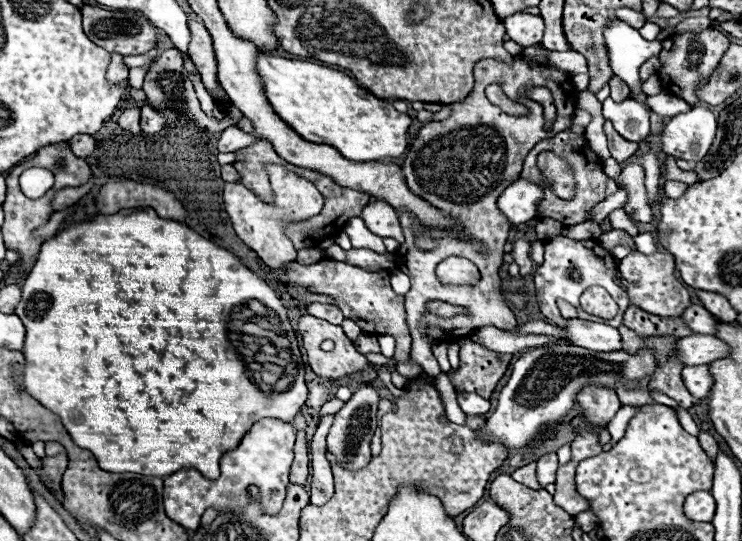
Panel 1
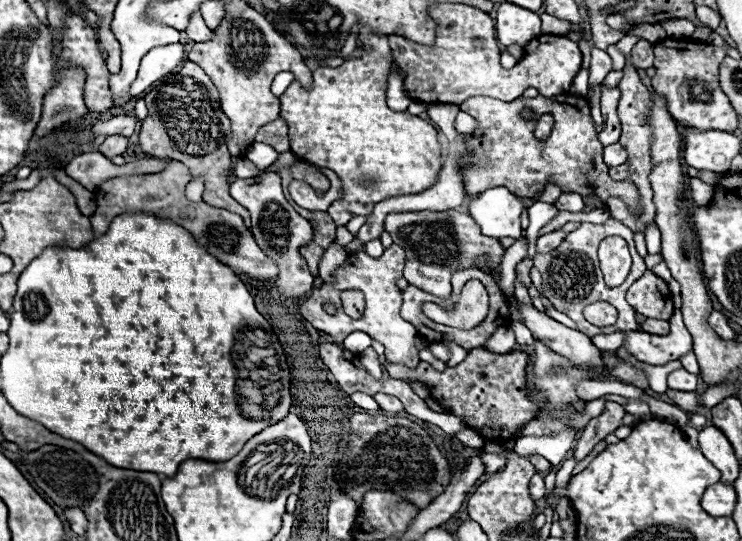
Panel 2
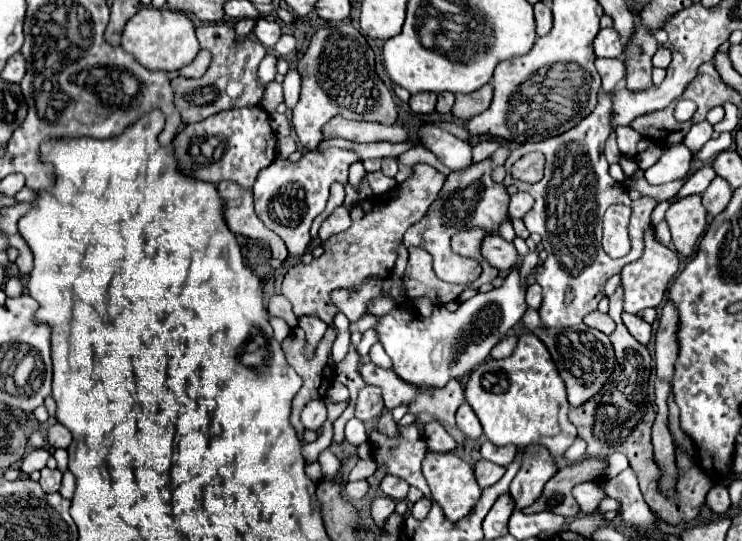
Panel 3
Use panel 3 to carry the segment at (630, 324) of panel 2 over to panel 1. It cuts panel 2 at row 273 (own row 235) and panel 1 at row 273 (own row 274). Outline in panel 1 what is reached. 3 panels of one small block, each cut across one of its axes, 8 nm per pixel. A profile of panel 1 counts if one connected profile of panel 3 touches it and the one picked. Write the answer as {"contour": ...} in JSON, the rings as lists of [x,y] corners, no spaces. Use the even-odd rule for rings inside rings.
{"contour":[[[558,236],[558,238],[554,238],[550,244],[546,244],[546,248],[544,248],[544,264],[536,270],[536,274],[534,274],[534,284],[536,284],[536,298],[538,298],[538,304],[540,304],[540,310],[542,310],[542,314],[548,318],[548,320],[552,320],[556,326],[566,326],[566,320],[560,316],[560,310],[558,310],[558,306],[556,306],[556,302],[558,300],[566,300],[566,302],[570,302],[576,310],[578,310],[578,314],[580,314],[580,318],[584,320],[592,320],[592,316],[590,314],[586,314],[582,308],[580,308],[580,296],[582,296],[582,292],[586,290],[586,288],[590,288],[590,286],[602,286],[602,288],[606,288],[610,294],[612,294],[612,298],[618,302],[618,306],[620,306],[620,312],[616,314],[616,318],[614,320],[610,320],[610,324],[614,326],[614,328],[618,328],[620,324],[622,324],[622,314],[624,314],[624,310],[628,308],[628,304],[630,304],[630,300],[628,300],[628,294],[614,282],[614,268],[616,268],[616,260],[612,258],[612,254],[608,252],[608,250],[604,250],[602,246],[600,246],[600,252],[598,252],[598,246],[596,246],[596,242],[594,240],[588,240],[588,242],[576,242],[576,240],[570,240],[570,238],[562,238],[562,236]]]}

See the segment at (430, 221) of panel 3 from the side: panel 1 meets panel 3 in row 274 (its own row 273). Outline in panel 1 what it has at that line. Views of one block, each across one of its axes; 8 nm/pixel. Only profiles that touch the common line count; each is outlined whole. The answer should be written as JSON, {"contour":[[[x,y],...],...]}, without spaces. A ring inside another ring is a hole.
{"contour":[[[450,256],[438,264],[436,274],[444,284],[476,284],[480,280],[478,268],[460,256]]]}

